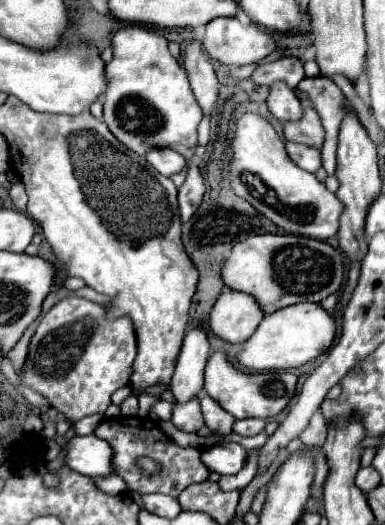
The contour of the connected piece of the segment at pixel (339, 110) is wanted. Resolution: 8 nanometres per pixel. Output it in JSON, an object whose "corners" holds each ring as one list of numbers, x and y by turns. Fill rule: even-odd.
{"corners":[[305,77,299,85,299,91,303,91,313,109,319,113,321,123,327,131,325,135,325,143,321,149,321,157,323,157,323,169,327,171,327,175,335,175,335,157,337,157,337,139,339,139,339,127,343,117,347,115,349,103,345,99,345,95,341,93,341,89,331,81,331,79,323,79,323,77]]}

